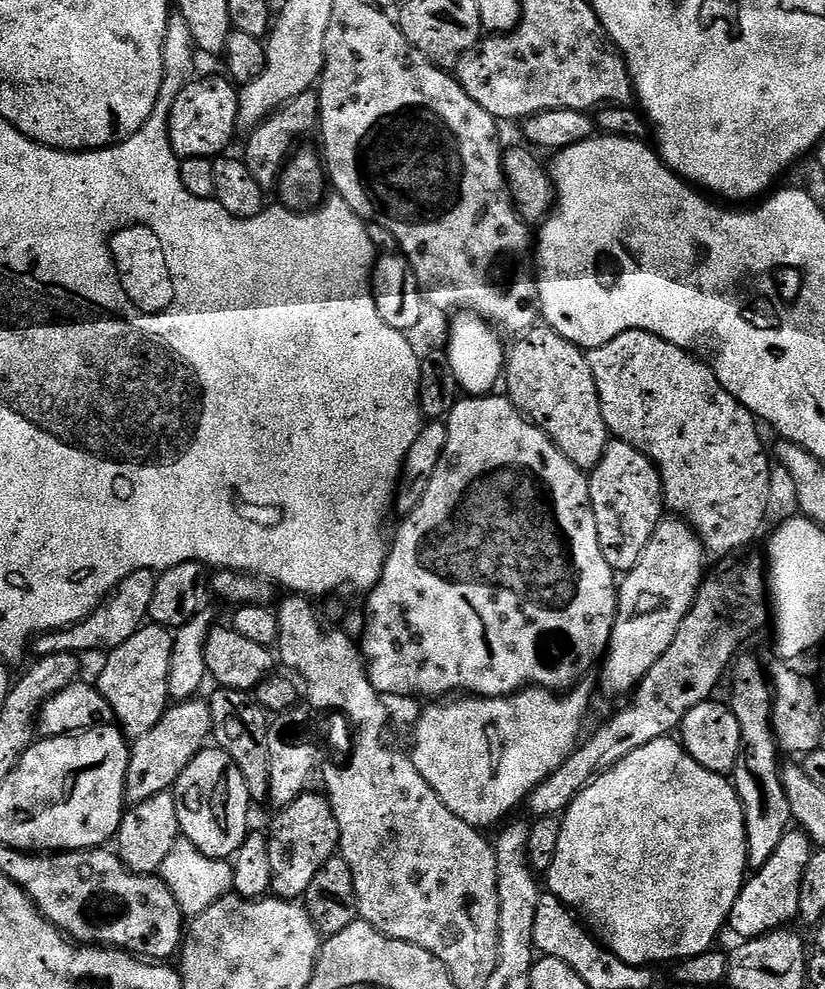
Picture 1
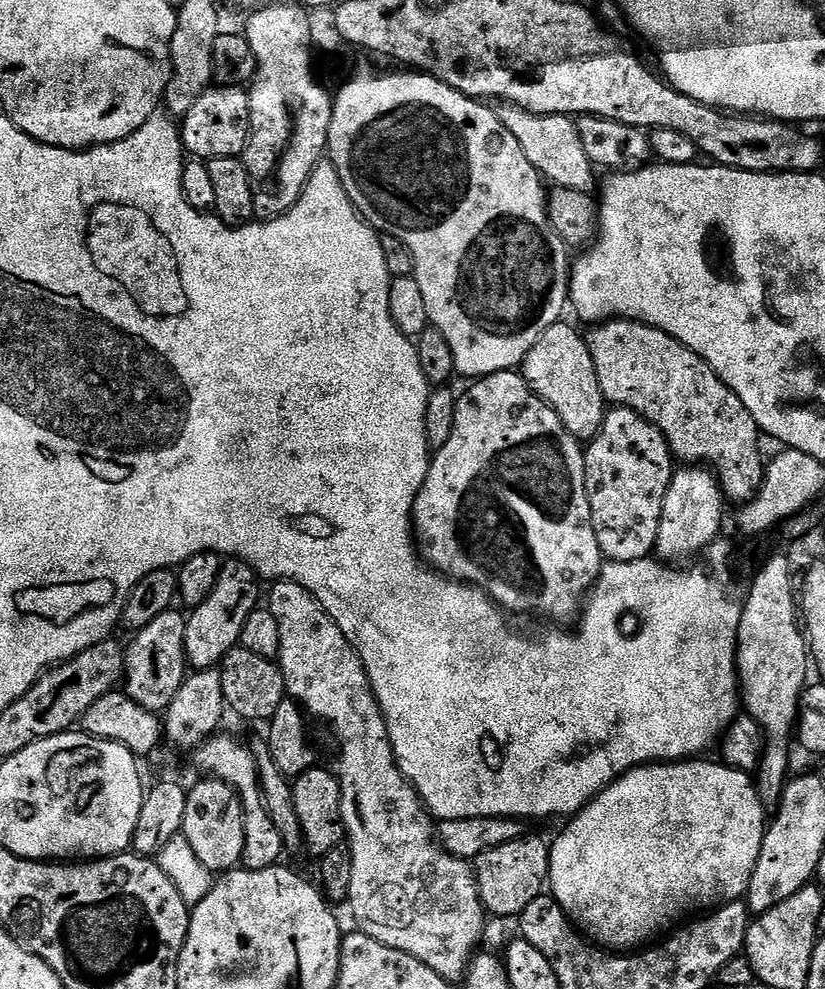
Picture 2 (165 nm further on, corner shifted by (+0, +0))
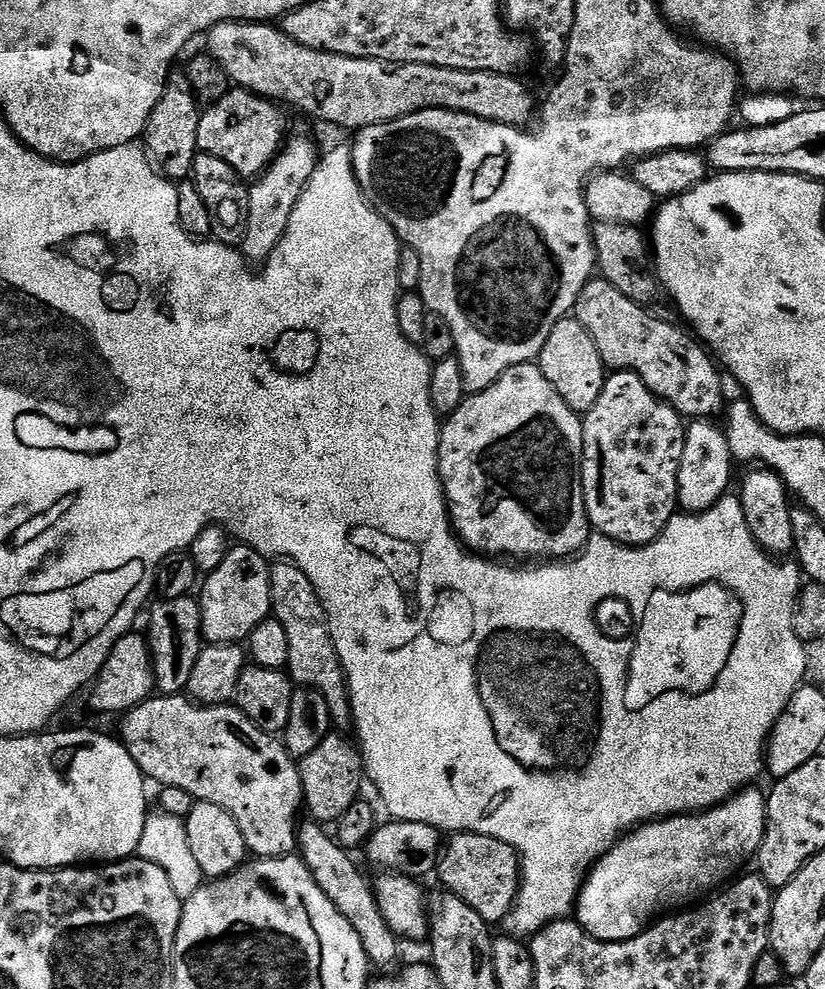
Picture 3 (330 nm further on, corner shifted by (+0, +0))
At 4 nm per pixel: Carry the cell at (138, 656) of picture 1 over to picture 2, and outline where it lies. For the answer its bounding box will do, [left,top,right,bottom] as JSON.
[123,610,190,714]

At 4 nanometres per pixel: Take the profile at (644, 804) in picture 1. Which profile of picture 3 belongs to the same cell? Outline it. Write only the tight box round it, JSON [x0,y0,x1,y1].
[574,786,768,942]

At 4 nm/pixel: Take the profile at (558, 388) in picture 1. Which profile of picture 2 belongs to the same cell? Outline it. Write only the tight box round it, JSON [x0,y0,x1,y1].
[522,322,606,440]

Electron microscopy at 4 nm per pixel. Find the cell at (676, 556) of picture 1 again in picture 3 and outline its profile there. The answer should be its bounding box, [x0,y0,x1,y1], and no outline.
[676,418,734,513]

